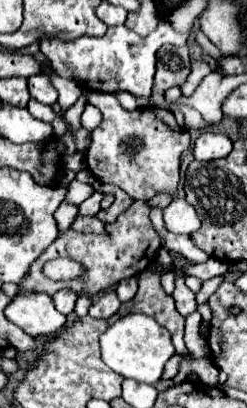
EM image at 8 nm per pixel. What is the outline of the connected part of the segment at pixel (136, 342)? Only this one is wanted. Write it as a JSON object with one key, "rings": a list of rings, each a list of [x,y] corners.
{"rings":[[[132,313],[116,321],[112,327],[106,329],[106,333],[100,335],[102,345],[102,361],[114,369],[116,373],[154,385],[164,373],[166,361],[176,353],[170,333],[156,323],[156,319],[144,315],[144,313]]]}

